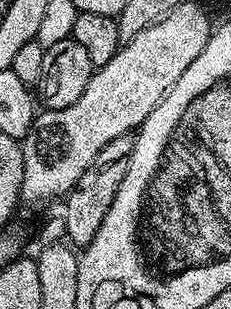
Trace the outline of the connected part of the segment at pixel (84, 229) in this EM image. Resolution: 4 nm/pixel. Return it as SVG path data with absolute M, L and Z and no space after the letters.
M131 136L119 137L106 143L106 147L98 151L96 162L84 172L82 179L78 179L76 186L66 194L62 216L65 219L67 240L73 246L86 246L90 243L90 239L94 239L94 235L98 235L98 227L102 227L102 219L106 219L106 211L110 211L110 203L114 203L114 195L118 195L118 187L122 187L122 179L126 175L133 144Z

